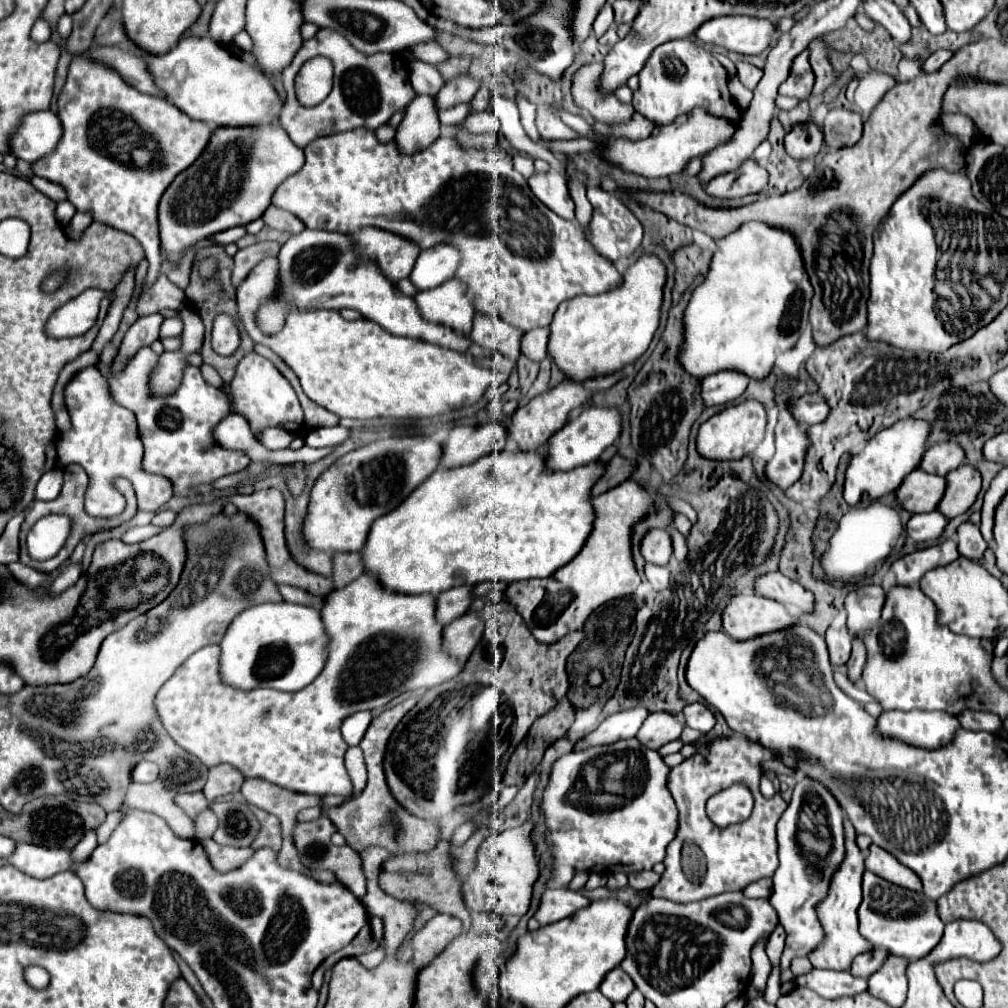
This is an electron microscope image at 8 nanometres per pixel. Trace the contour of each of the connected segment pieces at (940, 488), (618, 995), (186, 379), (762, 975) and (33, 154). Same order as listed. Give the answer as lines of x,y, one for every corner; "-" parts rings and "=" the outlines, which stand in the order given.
921,469
911,471
901,487
895,489
895,505
909,513
929,513
945,491
945,477
929,475
=
615,967
615,971
609,971
609,975
605,975
605,983
601,983
599,991
611,999
613,1003
617,1001
625,1001
627,995
633,991
633,981
629,979
629,975
625,975
625,971
621,971
621,967
=
143,347
141,351
137,351
137,355
127,363
127,367
119,373
119,375
111,375
109,373
109,367
101,367
101,363
97,363
97,367
101,369
101,373
107,377
109,381
109,389
111,389
111,395
113,399
131,409
137,417
137,425
139,425
139,435
141,435
141,441
143,441
143,447
145,447
145,459
143,459
143,469
149,471
149,473
159,473
159,475
165,475
167,479
171,479
173,483
173,491
175,495
189,495
191,493
191,487
195,485
201,485
201,483
211,483
223,475
231,475
231,473
237,473
237,471
243,471
251,461
247,455
239,453
239,451
227,451
223,447
217,447
213,437
211,437
211,429
229,413
229,403
227,403
227,397
221,389
209,385
203,381
201,377
201,371
199,367
193,367
193,365
187,365
185,371
183,371
183,379
181,379
181,385
177,387
175,393
171,395
153,395
151,393
151,375
157,367
157,361
159,361
159,355
155,355
149,347
=
761,939
752,948
751,951
751,974
750,983
755,985
757,989
765,989
765,983
767,983
767,977
771,973
771,961
765,952
766,939
=
37,111
25,115
21,127
9,141
11,153
19,159
35,163
37,159
49,155
61,139
63,127
53,111

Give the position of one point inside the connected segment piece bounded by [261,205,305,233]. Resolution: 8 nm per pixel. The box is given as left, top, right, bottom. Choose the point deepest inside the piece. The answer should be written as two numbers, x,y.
275,218

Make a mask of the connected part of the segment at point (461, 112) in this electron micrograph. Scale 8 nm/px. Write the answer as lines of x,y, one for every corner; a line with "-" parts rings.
455,105
455,107
451,107
451,109
445,109
445,111
441,111
439,113
439,121
441,121
441,125
459,125
465,117
467,117
467,113
469,113
469,105

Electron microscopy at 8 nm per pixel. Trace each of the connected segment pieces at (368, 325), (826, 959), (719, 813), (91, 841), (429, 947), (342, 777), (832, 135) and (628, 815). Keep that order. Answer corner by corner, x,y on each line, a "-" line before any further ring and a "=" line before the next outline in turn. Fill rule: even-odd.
267,257
263,259
249,277
239,285
237,289
237,311
239,319
247,331
247,335
271,351
275,351
299,377
299,383
305,391
305,395
315,401
317,405
325,407
327,411
339,415
339,417
351,417
351,419
373,419
373,417
391,417
391,419
425,419
425,417
437,417
455,409
471,407
475,405
485,389
505,379
503,375
497,375
491,369
475,365
465,353
457,353
439,345
431,345
419,339
409,337
395,337
383,331
377,323
369,319
359,321
345,321
337,311
317,309
317,311
291,311
287,315
285,327
273,335
263,335
255,325
255,311
261,303
269,301
271,295
277,289
277,259
=
843,817
843,829
845,829
845,859
841,861
841,867
833,873
833,883
829,883
829,895
817,903
817,917
821,917
821,927
825,931
825,943
809,955
809,961
817,969
835,969
835,971
847,971
851,961
871,949
871,943
865,941
857,931
857,907
861,903
861,875
865,871
865,855
861,853
859,845
855,843
855,829
849,823
849,819
=
743,783
720,791
707,801
707,815
717,827
741,823
751,815
753,795
=
89,831
89,833
85,833
85,837
75,845
75,849
73,849
73,861
83,861
83,859
87,859
91,853
93,853
93,849
97,847
97,839
95,839
95,831
=
435,915
431,921
427,921
425,927
411,939
411,963
415,971
427,967
459,933
463,933
463,923
453,915
=
363,573
359,579
355,579
353,583
349,583
347,587
343,589
335,589
331,591
327,597
325,597
325,603
321,607
321,617
323,617
323,625
325,625
325,633
329,633
329,657
325,661
325,667
323,671
317,675
317,679
307,685
305,689
301,689
299,693
283,693
283,691
277,691
277,689
253,689
253,691
237,691
233,687
225,687
221,685
221,677
219,677
219,645
209,645
205,649
199,649
193,657
189,657
175,673
169,681
163,683
163,687
159,689
157,697
155,697
155,711
165,727
165,731
173,737
173,741
183,747
185,751
189,751
191,755
195,755
205,767
215,767
215,765
221,765
221,763
229,763
233,765
235,769
241,771
241,775
245,779
265,779
273,785
279,785
283,789
289,789
289,791
297,791
297,793
307,793
307,795
351,795
353,791
353,783
349,779
349,773
345,769
345,751
347,751
347,743
343,741
341,737
341,723
357,713
357,711
365,711
365,709
375,709
375,707
383,707
387,705
391,699
395,699
397,695
405,693
405,691
411,691
411,689
417,689
417,683
421,679
421,685
423,683
433,683
437,685
447,681
449,677
453,677
455,669
451,673
445,673
443,671
443,653
441,653
441,625
433,619
435,617
435,597
433,595
399,595
399,593
391,593
391,591
385,591
369,573
=
831,109
827,113
827,117
825,117
823,135
825,135
825,143
831,149
853,145
855,141
859,141
861,131
863,131
861,117
857,113
853,113
853,111
=
623,741
623,749
615,749
615,745
609,745
607,749
601,749
599,753
589,753
589,751
573,751
561,759
555,761
551,767
549,783
543,789
541,797
541,811
543,811
543,823
547,823
547,829
551,831
545,837
545,843
551,849
553,857
553,867
551,867
551,879
547,881
547,887
565,887
571,877
577,871
595,871
595,873
615,873
621,871
625,875
633,871
643,871
651,869
655,863
661,863
665,857
665,847
671,843
677,831
677,807
675,801
667,789
667,775
669,767
663,763
663,757
653,751
641,747
637,741
-
605,751
641,751
641,759
645,759
645,771
649,771
649,783
645,783
645,791
641,795
635,795
631,801
619,801
619,809
601,809
595,805
595,801
579,801
579,803
569,803
569,791
573,791
573,779
577,779
581,767
589,761
595,759
597,755
603,755

